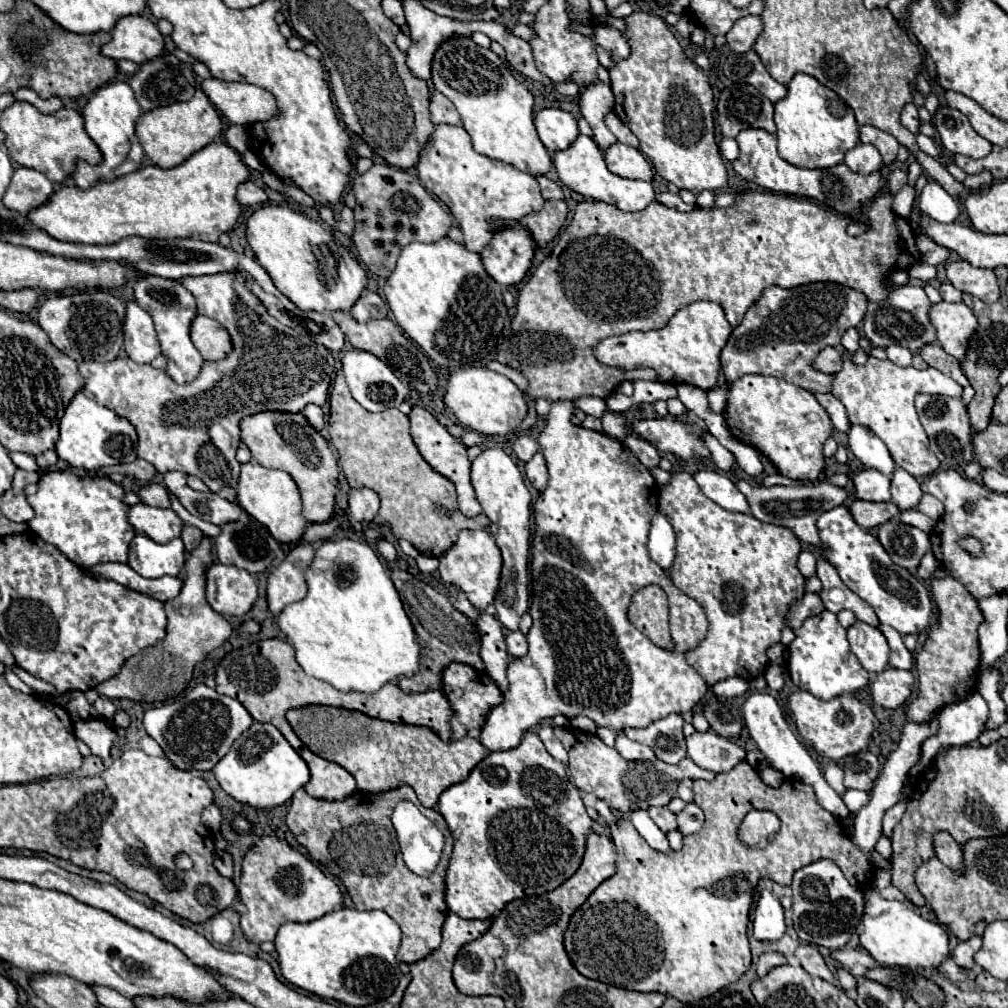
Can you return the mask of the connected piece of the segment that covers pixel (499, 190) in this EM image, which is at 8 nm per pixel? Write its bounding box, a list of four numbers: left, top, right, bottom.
[417,126,545,252]

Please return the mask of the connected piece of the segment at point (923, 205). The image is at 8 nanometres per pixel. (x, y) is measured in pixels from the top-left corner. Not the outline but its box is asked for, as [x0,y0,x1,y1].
[911,182,959,224]

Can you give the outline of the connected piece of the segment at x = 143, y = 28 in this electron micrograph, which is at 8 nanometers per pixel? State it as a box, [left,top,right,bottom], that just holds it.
[101,16,163,62]

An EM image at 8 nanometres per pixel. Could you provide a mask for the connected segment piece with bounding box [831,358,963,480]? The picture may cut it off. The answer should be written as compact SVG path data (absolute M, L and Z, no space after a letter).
M869 358L865 366L855 366L851 360L845 360L843 370L835 374L831 390L831 394L847 408L849 422L865 426L871 432L875 432L887 444L895 464L919 480L937 472L939 460L929 450L929 438L923 426L919 424L913 400L917 394L959 398L961 392L963 388L937 368L927 370L915 370L911 366L901 368L889 360L877 358Z

